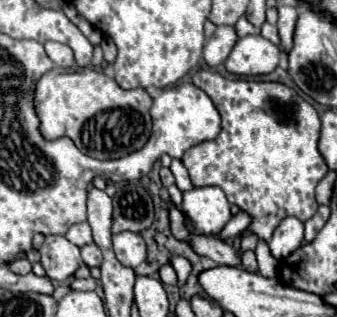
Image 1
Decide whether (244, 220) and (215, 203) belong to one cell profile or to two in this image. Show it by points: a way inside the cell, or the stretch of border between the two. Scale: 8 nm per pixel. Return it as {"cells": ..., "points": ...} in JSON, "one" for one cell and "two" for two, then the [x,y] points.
{"cells":"two","points":[[215,236],[222,230],[222,227],[224,227],[224,225],[226,225],[226,223],[233,216]]}

